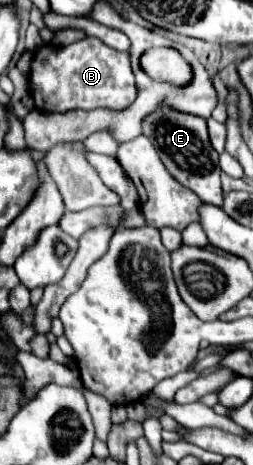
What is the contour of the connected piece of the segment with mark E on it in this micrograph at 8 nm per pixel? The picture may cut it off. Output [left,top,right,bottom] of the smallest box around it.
[141,106,223,206]

